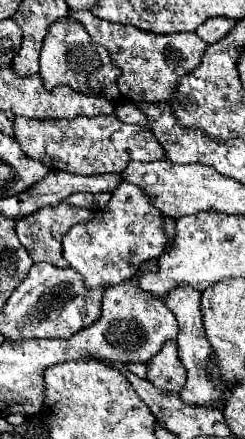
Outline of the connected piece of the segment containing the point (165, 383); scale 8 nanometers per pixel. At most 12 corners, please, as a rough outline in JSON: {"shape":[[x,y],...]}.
{"shape":[[175,341],[147,363],[147,381],[165,391],[185,385]]}

